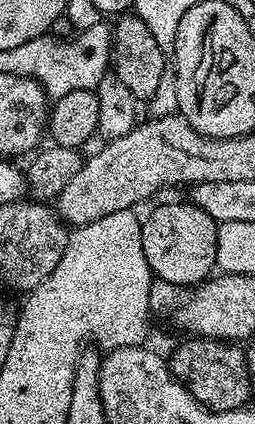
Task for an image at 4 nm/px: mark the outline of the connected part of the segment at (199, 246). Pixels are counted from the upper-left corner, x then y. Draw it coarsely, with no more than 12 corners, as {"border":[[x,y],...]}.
{"border":[[159,204],[141,246],[156,280],[198,286],[216,271],[219,224]]}

